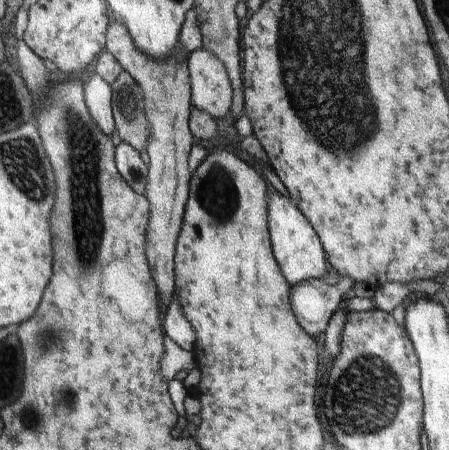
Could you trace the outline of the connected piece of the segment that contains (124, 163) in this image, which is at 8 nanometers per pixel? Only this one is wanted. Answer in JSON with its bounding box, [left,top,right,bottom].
[115,142,147,196]

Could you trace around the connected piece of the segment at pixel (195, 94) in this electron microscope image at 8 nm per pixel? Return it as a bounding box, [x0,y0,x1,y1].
[187,48,233,118]

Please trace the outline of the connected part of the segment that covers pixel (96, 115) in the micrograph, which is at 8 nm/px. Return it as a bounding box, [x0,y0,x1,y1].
[83,74,115,136]

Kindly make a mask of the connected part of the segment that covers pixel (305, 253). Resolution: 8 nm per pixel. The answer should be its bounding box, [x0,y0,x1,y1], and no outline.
[267,192,327,286]

